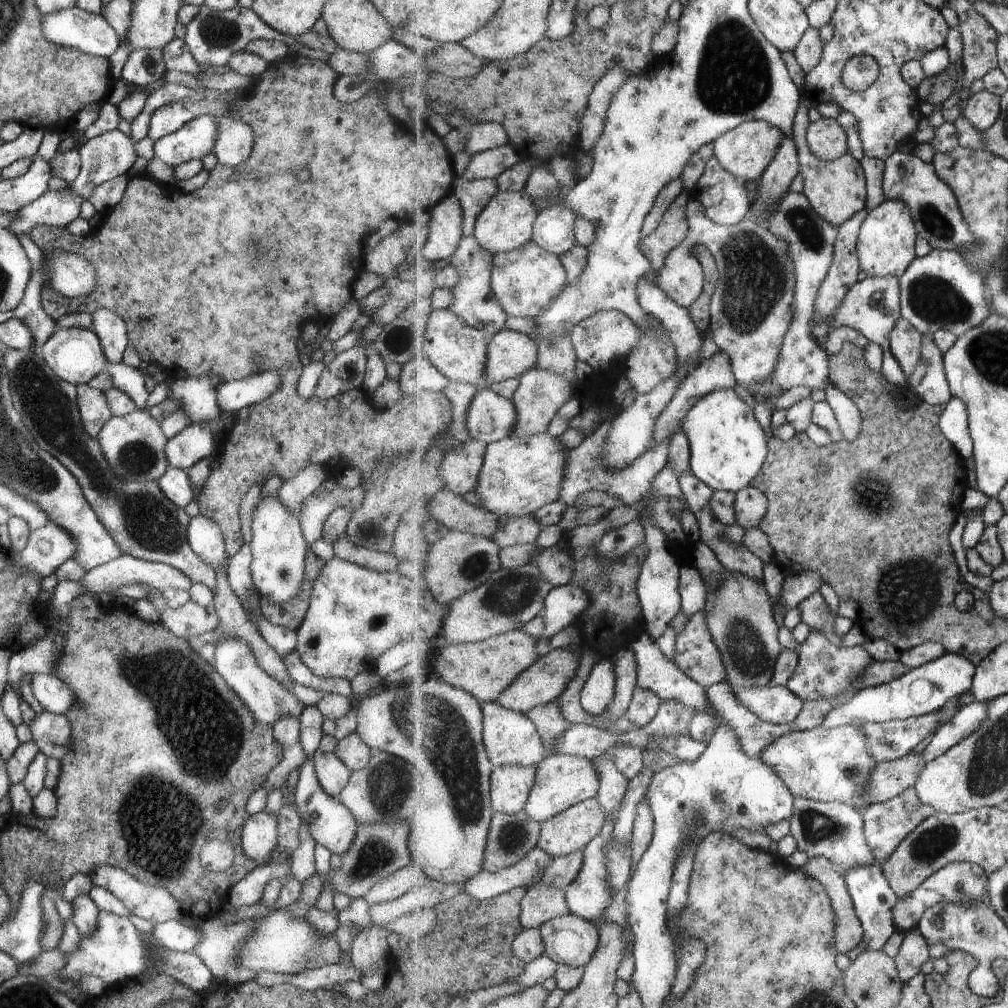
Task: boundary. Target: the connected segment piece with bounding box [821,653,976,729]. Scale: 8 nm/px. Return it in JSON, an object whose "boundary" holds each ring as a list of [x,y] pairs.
{"boundary":[[[947,653],[940,659],[920,666],[893,682],[859,691],[846,705],[833,709],[821,722],[821,726],[832,729],[849,725],[851,721],[882,723],[907,720],[911,717],[925,716],[941,710],[951,698],[961,697],[972,690],[976,666],[971,659],[955,653]]]}

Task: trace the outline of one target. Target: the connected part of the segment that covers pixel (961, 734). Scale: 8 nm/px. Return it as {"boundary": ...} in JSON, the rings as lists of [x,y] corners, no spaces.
{"boundary":[[[973,701],[969,706],[961,708],[950,721],[946,722],[934,734],[926,748],[921,752],[922,762],[927,766],[937,757],[945,754],[958,742],[973,734],[988,717],[988,704]]]}

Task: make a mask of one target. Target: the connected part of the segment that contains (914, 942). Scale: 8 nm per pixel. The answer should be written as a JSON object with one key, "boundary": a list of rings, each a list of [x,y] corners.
{"boundary":[[[913,929],[905,933],[900,953],[895,958],[901,980],[904,983],[918,975],[921,972],[921,966],[931,959],[929,944],[922,932]]]}

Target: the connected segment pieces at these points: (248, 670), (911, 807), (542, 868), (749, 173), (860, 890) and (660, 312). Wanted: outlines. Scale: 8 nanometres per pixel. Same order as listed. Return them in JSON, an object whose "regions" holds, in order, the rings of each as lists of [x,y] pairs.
{"regions":[[[[223,639],[215,644],[214,669],[227,683],[228,688],[241,699],[244,707],[249,711],[250,717],[261,726],[273,726],[276,720],[283,717],[297,719],[304,707],[295,697],[276,680],[268,677],[259,666],[251,649],[241,639]]],[[[915,787],[908,788],[902,795],[891,800],[875,803],[861,811],[866,826],[866,839],[874,852],[879,865],[882,865],[899,848],[904,838],[907,838],[921,826],[929,817],[934,817],[938,810],[927,803],[924,803]]],[[[537,847],[518,863],[501,872],[493,874],[481,871],[465,883],[465,891],[473,898],[486,901],[516,888],[529,890],[542,882],[552,862],[550,854]]],[[[767,120],[747,121],[718,138],[714,144],[714,154],[721,166],[724,166],[725,170],[737,178],[743,179],[747,183],[759,181],[767,167],[774,161],[783,137],[785,137],[785,133],[780,127],[772,125]]],[[[879,865],[860,866],[845,873],[848,891],[852,896],[856,915],[864,928],[864,942],[869,951],[883,951],[883,947],[898,929],[895,926],[894,910],[898,905],[898,894],[891,888]]],[[[639,278],[639,282],[637,282],[637,300],[639,300],[639,304],[645,312],[657,318],[662,323],[662,326],[670,332],[678,352],[679,366],[676,368],[675,375],[678,376],[681,384],[688,372],[699,364],[704,340],[698,326],[693,322],[689,311],[685,307],[677,304],[665,294],[664,290],[661,290],[656,284],[648,282],[645,278]]]]}

